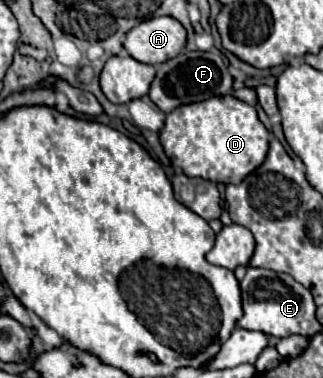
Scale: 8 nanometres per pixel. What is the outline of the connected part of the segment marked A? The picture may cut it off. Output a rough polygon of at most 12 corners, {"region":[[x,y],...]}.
{"region":[[153,17],[125,37],[139,63],[159,65],[187,45],[173,17]]}

